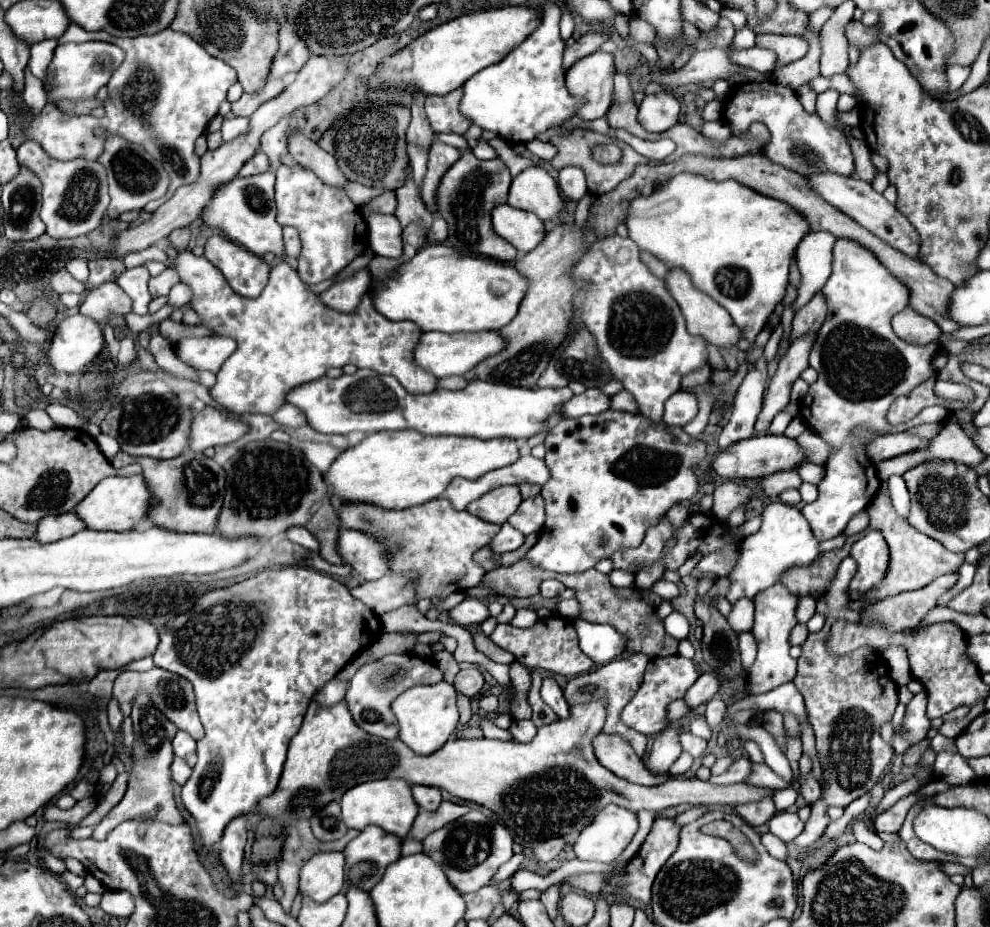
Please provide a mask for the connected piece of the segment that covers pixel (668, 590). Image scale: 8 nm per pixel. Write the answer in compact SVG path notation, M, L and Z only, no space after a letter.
M657 580L651 590L661 598L675 598L679 594L679 586L675 582L667 582L667 580Z

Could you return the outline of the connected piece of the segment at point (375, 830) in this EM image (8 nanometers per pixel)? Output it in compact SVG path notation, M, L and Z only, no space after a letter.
M379 826L361 830L361 834L345 848L347 882L371 890L381 880L385 868L401 858L401 842L401 838Z

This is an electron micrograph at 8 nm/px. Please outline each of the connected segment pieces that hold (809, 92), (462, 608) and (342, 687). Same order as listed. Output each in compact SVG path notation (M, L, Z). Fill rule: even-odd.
M801 86L799 90L797 90L797 96L799 96L799 102L803 104L803 108L807 110L807 112L815 112L817 114L817 108L815 108L815 100L817 100L817 92L811 88L811 86Z
M465 598L459 606L455 606L451 612L451 618L461 624L461 626L471 626L471 624L481 624L483 620L487 620L489 608L485 602L477 600L477 598Z
M333 678L331 682L327 682L327 686L313 700L323 706L331 706L331 704L337 704L345 696L345 692L347 692L347 684Z

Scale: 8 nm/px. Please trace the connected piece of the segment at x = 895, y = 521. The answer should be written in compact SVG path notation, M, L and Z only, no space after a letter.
M881 490L877 494L873 498L873 502L869 504L869 508L867 508L867 514L871 516L871 522L869 522L871 528L867 528L867 530L883 532L883 538L885 538L885 542L889 546L889 570L887 570L885 578L873 590L863 594L863 600L871 600L871 604L873 604L873 602L881 602L881 600L885 600L889 596L901 594L905 590L915 590L911 586L925 586L925 584L933 582L935 578L939 578L943 574L949 574L951 570L957 570L963 564L965 554L951 552L941 542L921 534L909 522L901 520L895 514L888 496Z

